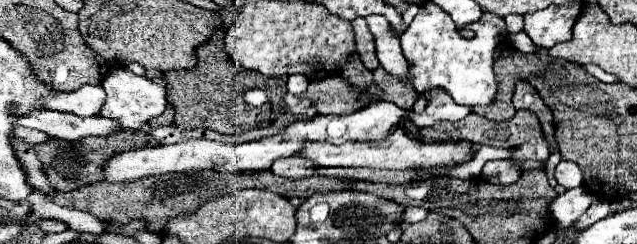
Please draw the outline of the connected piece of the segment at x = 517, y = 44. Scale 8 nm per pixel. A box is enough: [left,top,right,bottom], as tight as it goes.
[509,33,537,53]

